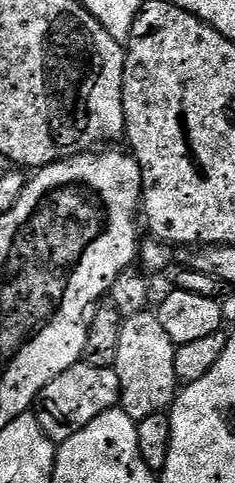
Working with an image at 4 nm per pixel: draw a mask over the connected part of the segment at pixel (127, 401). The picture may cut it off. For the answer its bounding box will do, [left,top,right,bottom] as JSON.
[114,309,181,421]

